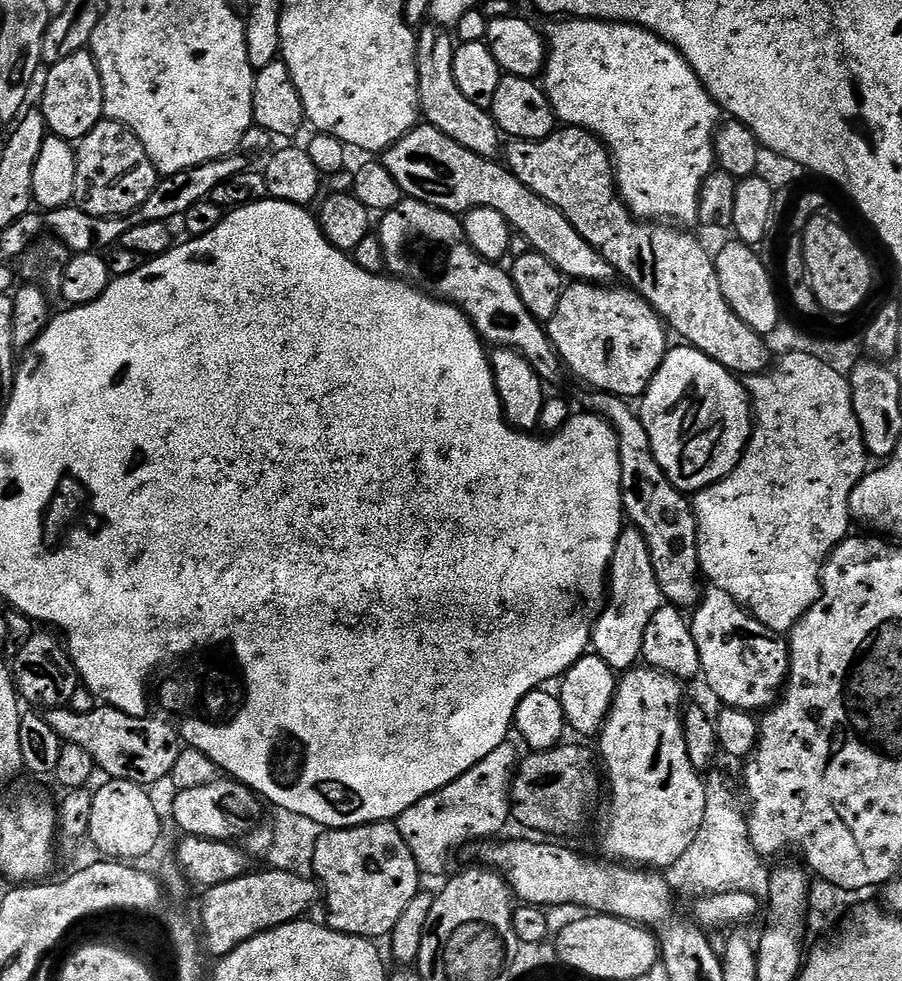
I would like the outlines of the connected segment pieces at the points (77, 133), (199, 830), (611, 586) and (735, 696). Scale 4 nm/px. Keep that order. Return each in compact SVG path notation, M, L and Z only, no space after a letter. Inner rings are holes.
M85 50L70 54L70 58L62 58L62 62L51 65L47 72L43 77L44 93L38 103L47 131L63 140L78 142L83 136L90 134L90 130L94 130L100 120L105 119L102 78L98 74L96 59L92 57L91 51Z
M217 778L202 786L176 792L173 797L172 816L183 835L230 842L243 839L260 822L259 797L251 788L231 778Z
M626 526L614 546L614 558L608 565L606 603L592 627L591 651L617 674L623 674L642 660L642 634L650 626L650 618L658 614L666 601L654 574L654 562L646 546L646 538L637 528Z
M709 587L700 597L690 616L690 627L694 634L694 646L698 646L702 680L726 708L737 708L743 712L759 713L779 701L785 684L788 683L788 642L773 634L762 622L758 622L726 590Z

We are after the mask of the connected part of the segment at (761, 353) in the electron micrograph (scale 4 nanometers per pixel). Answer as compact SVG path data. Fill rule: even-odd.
M571 126L561 127L559 130L547 136L545 140L513 140L507 141L502 152L503 163L538 198L550 202L564 215L586 238L586 242L610 266L614 266L617 277L629 280L631 291L640 299L647 302L649 308L656 311L657 316L673 333L681 336L685 345L697 348L702 354L706 354L714 362L721 364L724 369L740 378L758 376L768 371L768 348L765 337L759 336L726 302L722 294L722 286L718 282L716 262L713 253L707 252L694 237L691 231L681 230L676 226L669 226L664 222L645 222L639 218L633 218L624 201L620 199L620 193L616 191L616 177L612 166L612 158L608 155L608 149L604 143L584 128Z

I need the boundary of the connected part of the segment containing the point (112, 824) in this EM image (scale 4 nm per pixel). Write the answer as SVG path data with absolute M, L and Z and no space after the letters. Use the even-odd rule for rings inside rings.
M109 779L94 792L94 811L90 813L90 826L88 827L88 840L98 851L101 857L111 858L116 862L140 862L143 856L148 856L156 848L160 840L160 812L156 809L154 801L148 797L149 789L143 784L135 784L129 780Z

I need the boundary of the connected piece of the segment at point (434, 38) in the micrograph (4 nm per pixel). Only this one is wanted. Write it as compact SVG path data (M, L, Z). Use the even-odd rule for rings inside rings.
M428 22L419 29L416 37L416 69L418 70L418 102L423 123L430 128L437 128L446 138L466 146L479 156L496 158L502 152L502 133L494 122L491 111L474 106L454 79L454 54L457 45L454 36L447 27ZM501 140L501 144L500 144Z

